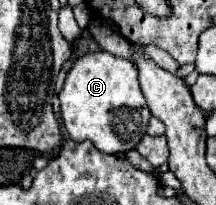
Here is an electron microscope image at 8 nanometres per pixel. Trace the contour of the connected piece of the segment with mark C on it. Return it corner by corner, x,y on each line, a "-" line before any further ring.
108,52
84,54
70,68
58,98
64,128
76,142
90,140
106,154
122,154
136,148
146,134
150,110
138,86
138,68
128,58
118,58

